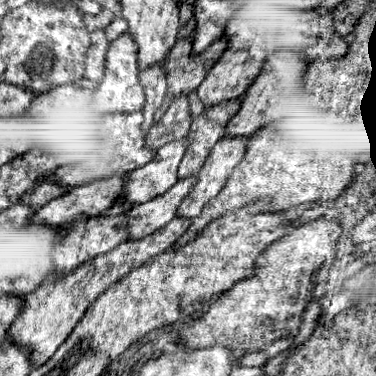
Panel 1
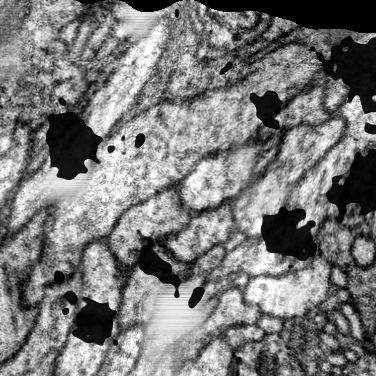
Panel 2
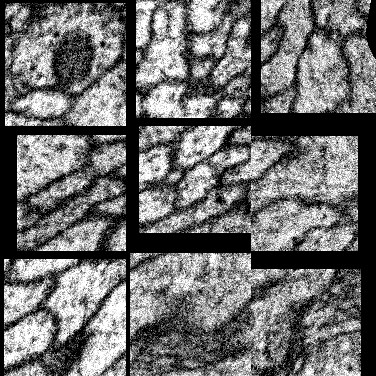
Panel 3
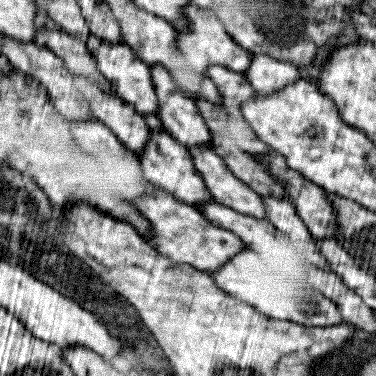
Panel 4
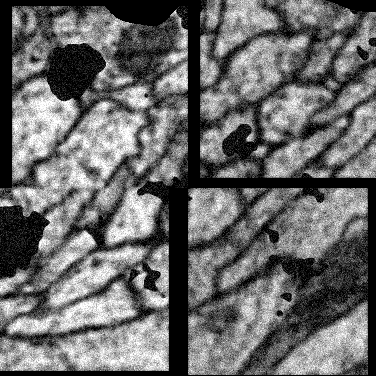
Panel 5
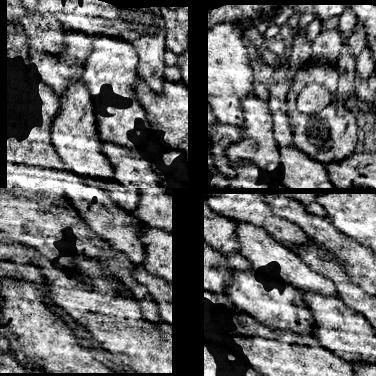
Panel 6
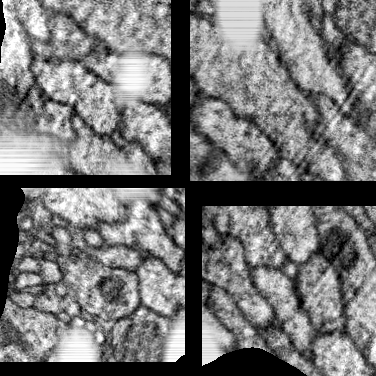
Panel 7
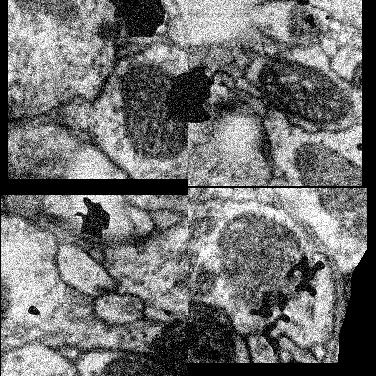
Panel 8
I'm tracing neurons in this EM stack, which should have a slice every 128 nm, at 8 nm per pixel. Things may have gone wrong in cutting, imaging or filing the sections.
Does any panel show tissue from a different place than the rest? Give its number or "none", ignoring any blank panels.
8

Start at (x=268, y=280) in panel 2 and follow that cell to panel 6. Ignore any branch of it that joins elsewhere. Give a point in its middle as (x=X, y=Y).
(x=223, y=73)

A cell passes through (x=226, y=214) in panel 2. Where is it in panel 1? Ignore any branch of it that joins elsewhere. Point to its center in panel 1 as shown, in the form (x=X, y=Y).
(x=204, y=132)

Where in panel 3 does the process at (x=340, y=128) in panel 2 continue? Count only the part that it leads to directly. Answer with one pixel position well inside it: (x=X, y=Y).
(x=297, y=17)

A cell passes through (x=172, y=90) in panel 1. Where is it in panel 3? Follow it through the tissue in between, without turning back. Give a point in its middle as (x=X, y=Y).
(x=239, y=57)

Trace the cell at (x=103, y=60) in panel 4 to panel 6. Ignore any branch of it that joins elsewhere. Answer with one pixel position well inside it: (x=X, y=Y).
(x=159, y=209)

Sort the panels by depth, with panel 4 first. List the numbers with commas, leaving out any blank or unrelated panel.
4, 5, 3, 1, 6, 7, 2

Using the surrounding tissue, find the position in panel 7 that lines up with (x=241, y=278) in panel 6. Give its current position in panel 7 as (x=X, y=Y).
(x=294, y=252)

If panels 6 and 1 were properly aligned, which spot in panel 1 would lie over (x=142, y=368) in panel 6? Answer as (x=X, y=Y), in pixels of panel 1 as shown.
(x=146, y=330)

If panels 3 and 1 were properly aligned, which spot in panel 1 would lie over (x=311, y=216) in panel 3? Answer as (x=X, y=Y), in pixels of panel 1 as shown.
(x=311, y=201)

